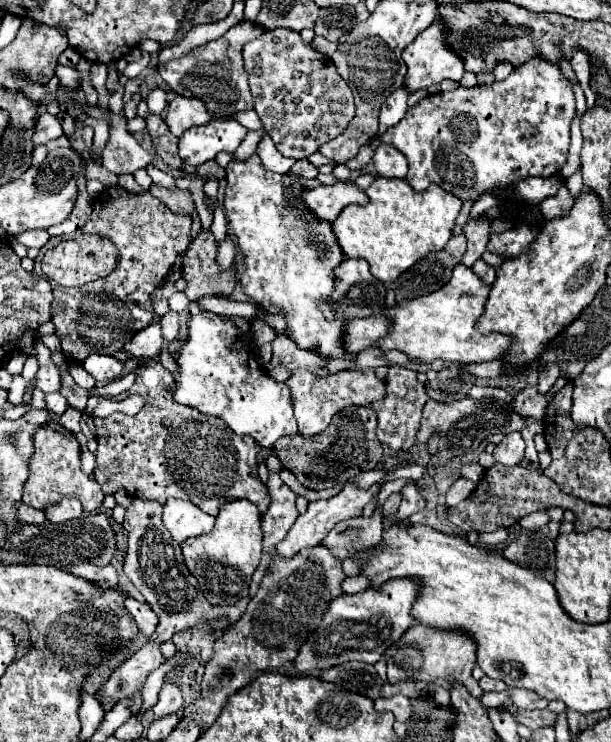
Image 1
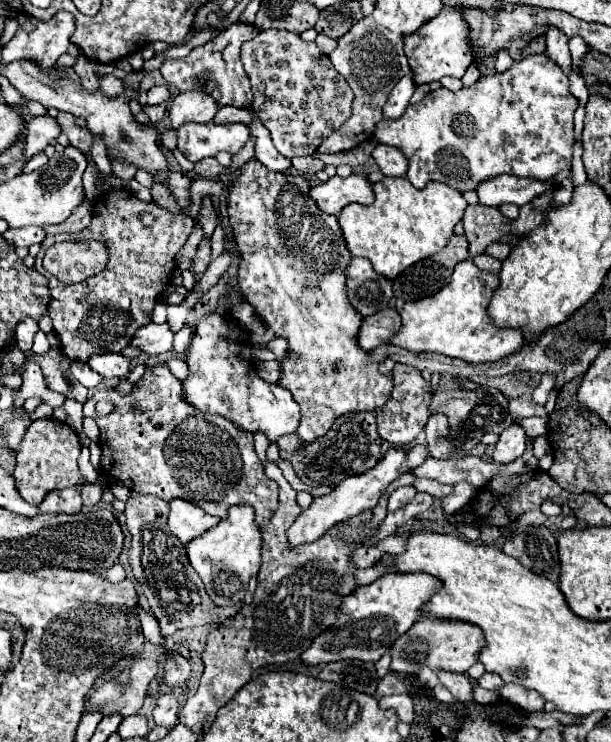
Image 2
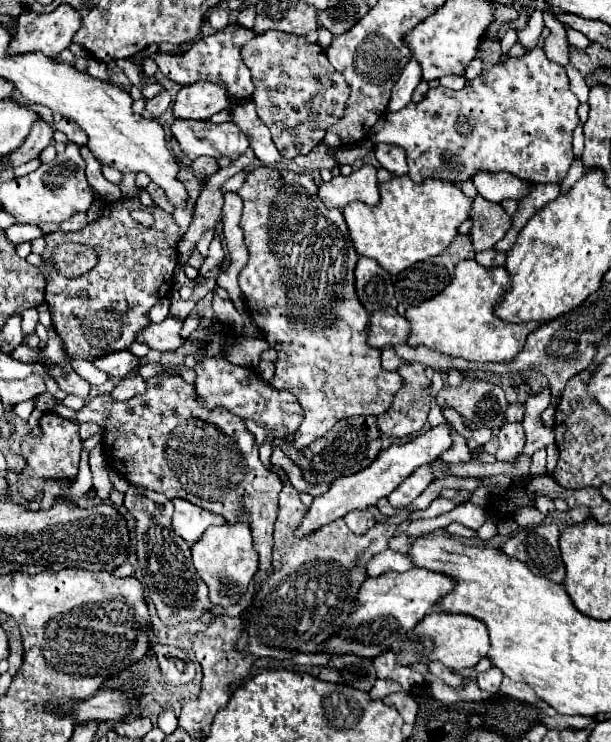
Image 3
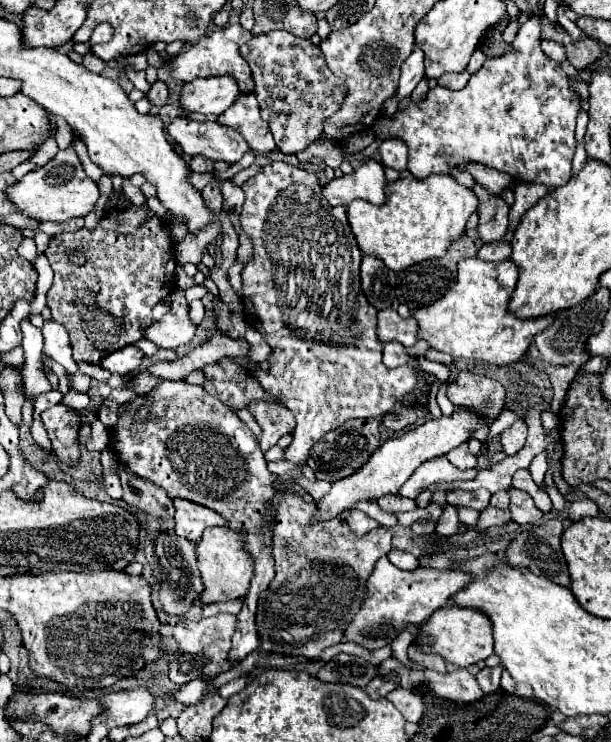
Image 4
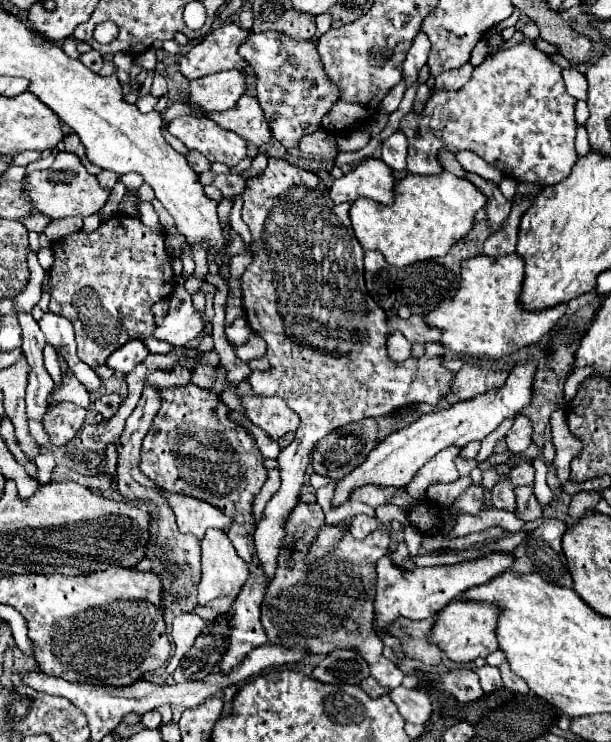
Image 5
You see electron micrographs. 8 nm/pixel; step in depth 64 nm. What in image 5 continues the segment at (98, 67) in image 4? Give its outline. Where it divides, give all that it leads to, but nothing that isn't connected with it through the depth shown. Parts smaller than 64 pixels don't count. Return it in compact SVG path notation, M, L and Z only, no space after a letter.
M90 50L90 52L86 52L80 54L80 62L86 66L86 68L90 68L92 72L100 72L100 68L102 68L102 54L100 52L96 52L96 50Z

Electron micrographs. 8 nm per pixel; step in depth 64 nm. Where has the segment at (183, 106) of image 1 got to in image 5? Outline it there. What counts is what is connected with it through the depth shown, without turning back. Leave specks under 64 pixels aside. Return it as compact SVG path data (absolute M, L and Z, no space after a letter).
M228 70L208 74L190 82L190 100L200 104L204 110L228 110L236 106L238 98L248 90L252 76L240 70Z

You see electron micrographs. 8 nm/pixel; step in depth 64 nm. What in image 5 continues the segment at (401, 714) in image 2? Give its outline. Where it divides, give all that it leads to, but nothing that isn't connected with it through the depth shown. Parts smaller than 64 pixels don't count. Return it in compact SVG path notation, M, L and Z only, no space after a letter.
M398 686L390 692L390 698L408 722L426 724L432 716L432 702L422 690L408 690L404 686Z

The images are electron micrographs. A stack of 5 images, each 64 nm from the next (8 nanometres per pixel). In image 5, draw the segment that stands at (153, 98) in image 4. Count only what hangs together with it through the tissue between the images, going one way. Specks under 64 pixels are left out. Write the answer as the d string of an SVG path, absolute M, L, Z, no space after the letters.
M154 72L154 82L152 82L152 88L150 88L150 94L158 96L158 98L166 94L166 78L160 72Z

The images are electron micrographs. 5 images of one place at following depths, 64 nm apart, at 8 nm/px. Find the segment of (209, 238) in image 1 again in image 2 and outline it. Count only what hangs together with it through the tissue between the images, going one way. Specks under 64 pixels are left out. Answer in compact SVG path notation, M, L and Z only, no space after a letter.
M202 240L198 246L198 254L194 258L194 264L190 266L190 270L196 274L196 278L200 278L200 274L208 268L210 264L210 240Z

